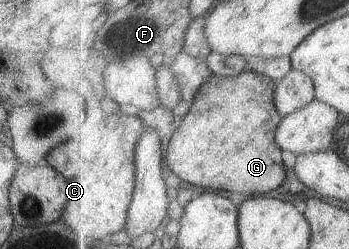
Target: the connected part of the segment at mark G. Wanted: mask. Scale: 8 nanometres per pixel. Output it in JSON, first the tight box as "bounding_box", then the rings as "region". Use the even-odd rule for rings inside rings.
{"bounding_box":[166,69,288,196],"region":[[[248,69],[239,76],[214,75],[203,84],[167,150],[166,160],[185,181],[195,186],[264,196],[288,178],[278,131],[284,113],[276,103],[277,82]]]}

